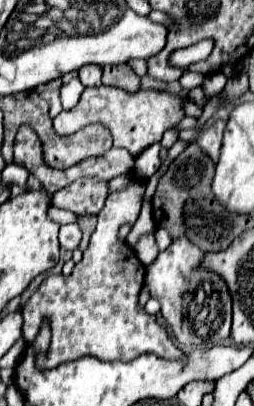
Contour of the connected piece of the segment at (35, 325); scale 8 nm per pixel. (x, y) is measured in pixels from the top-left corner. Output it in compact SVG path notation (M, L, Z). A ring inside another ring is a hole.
M134 180L126 190L120 190L120 192L112 192L104 204L104 208L100 210L98 214L98 224L96 224L96 230L92 232L92 240L88 244L88 248L84 250L82 254L82 260L74 266L72 274L70 276L64 276L64 274L52 274L48 276L40 288L32 294L32 298L26 302L26 306L22 308L22 316L24 316L24 338L26 342L32 342L38 328L40 328L40 322L42 318L48 318L50 320L50 328L52 328L52 342L50 342L50 350L46 354L42 354L38 358L38 366L40 368L54 368L62 362L70 362L70 360L76 360L80 356L96 356L100 360L106 360L106 362L112 362L112 360L120 360L120 362L130 362L134 360L136 356L140 354L146 354L146 352L152 352L160 358L166 358L166 360L184 360L184 352L168 338L166 330L154 320L154 316L146 314L144 310L138 308L138 294L140 294L140 288L144 284L144 266L140 264L138 256L134 254L134 250L124 242L120 240L118 242L118 228L126 222L136 222L138 214L140 214L140 206L142 206L142 194L144 194L144 184L140 180ZM162 350L170 350L172 352L182 352L182 354L168 354Z

